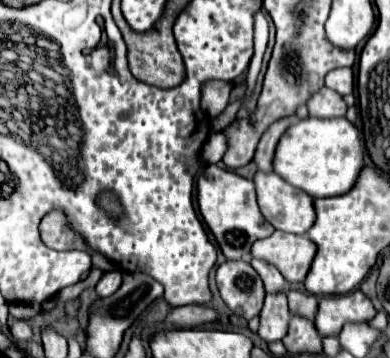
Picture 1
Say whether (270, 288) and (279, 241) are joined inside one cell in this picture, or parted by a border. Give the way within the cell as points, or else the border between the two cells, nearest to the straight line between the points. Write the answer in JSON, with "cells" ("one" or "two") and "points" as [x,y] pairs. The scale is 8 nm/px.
{"cells":"two","points":[[249,258],[273,264],[288,282],[288,286]]}

